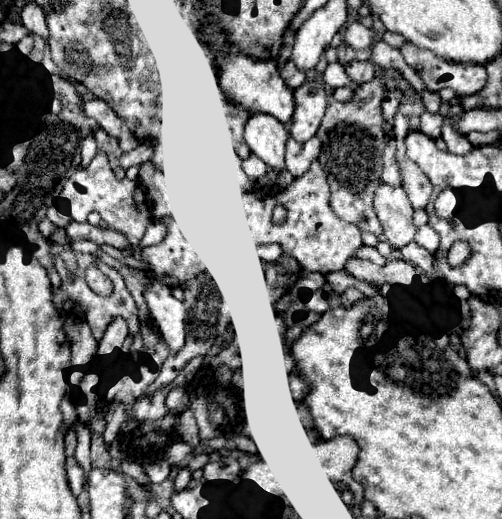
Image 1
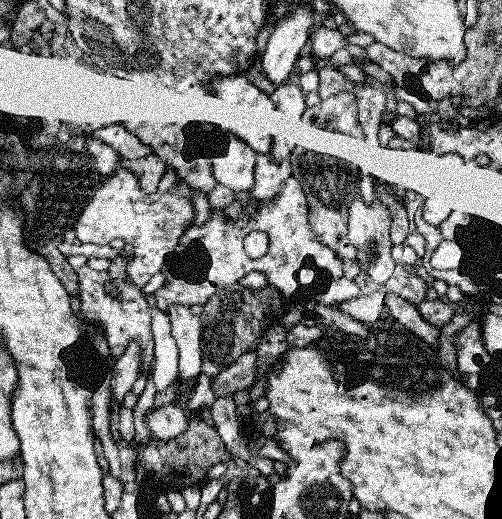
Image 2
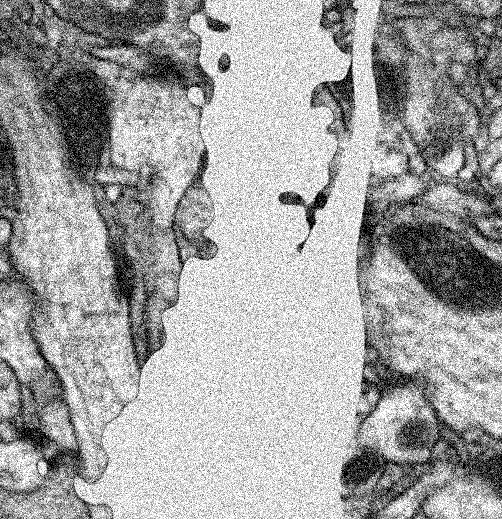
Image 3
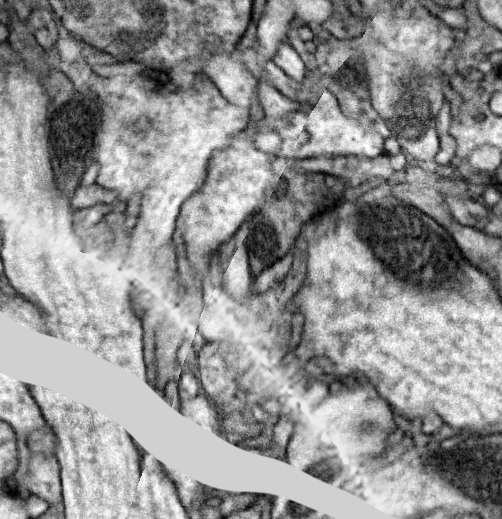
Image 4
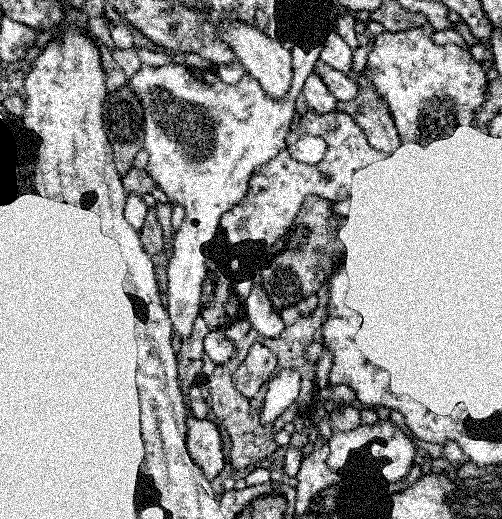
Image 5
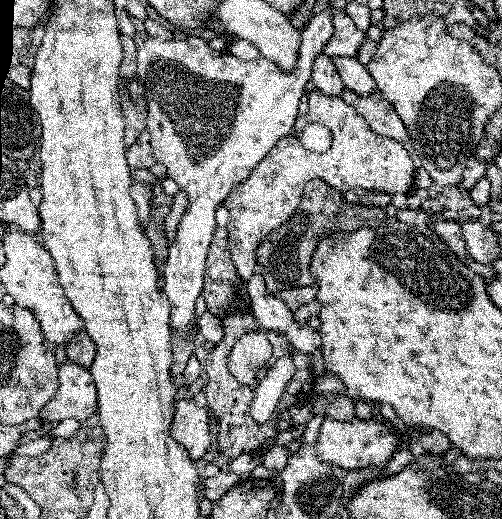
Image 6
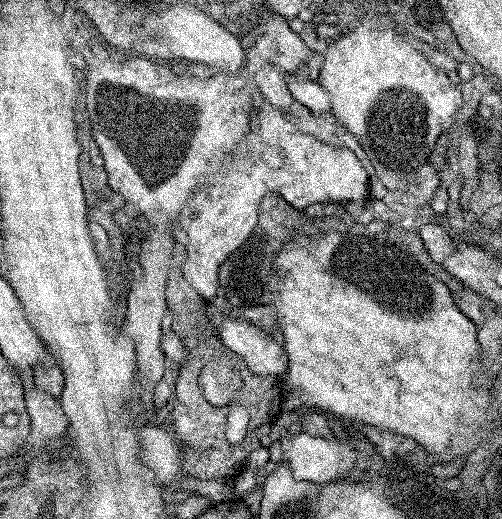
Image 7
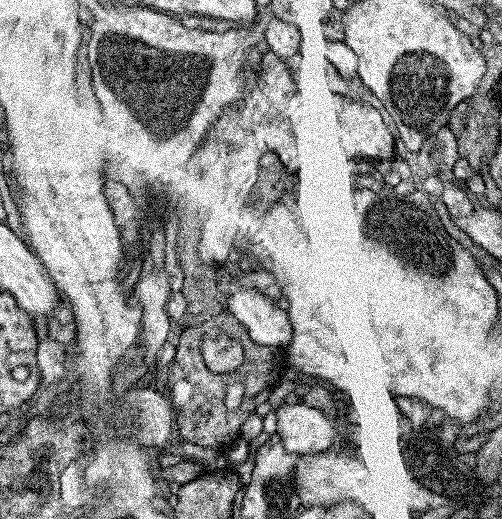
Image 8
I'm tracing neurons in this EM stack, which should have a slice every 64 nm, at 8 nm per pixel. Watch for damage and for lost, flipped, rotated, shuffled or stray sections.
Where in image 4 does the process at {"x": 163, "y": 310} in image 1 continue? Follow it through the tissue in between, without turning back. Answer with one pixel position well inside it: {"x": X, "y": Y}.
{"x": 238, "y": 277}

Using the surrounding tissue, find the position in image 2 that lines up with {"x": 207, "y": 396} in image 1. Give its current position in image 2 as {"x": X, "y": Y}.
{"x": 229, "y": 417}

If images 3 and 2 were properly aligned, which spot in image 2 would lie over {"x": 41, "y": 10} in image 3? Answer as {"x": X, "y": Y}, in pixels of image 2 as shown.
{"x": 63, "y": 34}

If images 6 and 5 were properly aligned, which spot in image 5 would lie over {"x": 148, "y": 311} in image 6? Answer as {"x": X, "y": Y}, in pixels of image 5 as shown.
{"x": 150, "y": 331}

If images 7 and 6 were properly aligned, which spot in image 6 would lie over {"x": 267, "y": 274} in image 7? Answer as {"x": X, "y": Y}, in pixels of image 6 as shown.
{"x": 305, "y": 256}

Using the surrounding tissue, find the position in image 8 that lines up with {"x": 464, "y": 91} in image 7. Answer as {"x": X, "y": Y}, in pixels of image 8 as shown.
{"x": 487, "y": 59}

